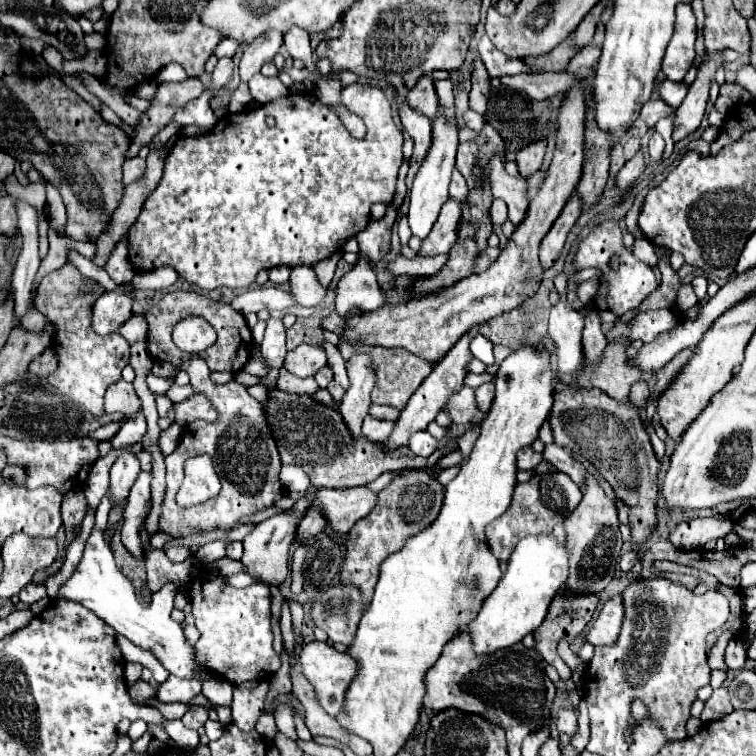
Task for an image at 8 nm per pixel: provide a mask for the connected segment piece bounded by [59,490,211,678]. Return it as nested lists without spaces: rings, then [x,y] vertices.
[[[107,490],[107,494],[101,498],[101,502],[97,506],[97,522],[95,522],[95,528],[93,528],[93,532],[87,540],[83,558],[81,558],[79,566],[75,568],[75,574],[59,588],[59,596],[81,602],[85,608],[93,610],[101,620],[105,620],[115,632],[127,636],[133,644],[151,650],[171,674],[191,676],[193,672],[201,672],[203,678],[211,678],[209,670],[201,668],[201,664],[197,664],[195,652],[185,640],[183,626],[177,624],[175,620],[171,620],[173,598],[175,598],[175,592],[177,592],[175,584],[165,584],[159,592],[155,592],[153,602],[149,606],[145,606],[145,604],[139,602],[133,584],[115,566],[113,552],[111,552],[109,544],[103,540],[103,530],[107,526],[107,516],[109,516],[109,510],[111,510],[109,492],[111,490]]]

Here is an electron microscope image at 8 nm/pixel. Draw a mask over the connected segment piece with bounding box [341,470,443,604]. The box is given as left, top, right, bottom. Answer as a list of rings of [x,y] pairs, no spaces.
[[[413,470],[407,476],[393,480],[385,490],[381,490],[381,500],[377,500],[377,508],[365,518],[361,518],[349,532],[345,564],[341,568],[341,580],[347,584],[357,584],[365,596],[365,604],[373,598],[373,588],[379,578],[379,566],[383,560],[395,552],[399,552],[405,540],[421,528],[427,528],[441,508],[443,486],[433,480],[425,470]]]

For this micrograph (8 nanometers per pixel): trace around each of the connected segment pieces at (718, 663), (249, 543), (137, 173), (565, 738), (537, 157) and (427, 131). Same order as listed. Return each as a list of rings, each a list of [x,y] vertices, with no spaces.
[[[719,636],[717,644],[715,644],[711,650],[710,657],[708,657],[708,664],[711,670],[720,669],[728,671],[729,668],[726,666],[725,661],[723,661],[724,651],[729,643],[729,636]]]
[[[311,486],[307,490],[307,496],[299,498],[289,510],[279,512],[277,516],[271,516],[267,520],[259,522],[253,528],[253,532],[249,536],[245,536],[245,540],[243,540],[245,552],[243,552],[241,562],[243,562],[243,566],[245,566],[245,570],[249,574],[259,576],[259,578],[263,578],[263,582],[269,582],[269,584],[281,584],[285,580],[285,576],[287,576],[287,562],[289,562],[289,550],[291,550],[293,540],[297,536],[297,526],[299,526],[301,518],[305,516],[305,512],[307,512],[307,508],[309,508],[309,504],[311,504],[315,494],[317,494],[317,488]]]
[[[135,156],[135,158],[125,160],[125,164],[123,164],[123,186],[137,182],[143,174],[145,174],[145,160],[143,158]]]
[[[563,708],[557,712],[557,730],[559,730],[559,740],[563,746],[571,744],[571,738],[577,732],[577,716],[573,714],[573,710]]]
[[[543,138],[539,142],[523,146],[517,152],[517,166],[519,166],[519,172],[521,172],[523,178],[529,176],[529,172],[535,172],[537,168],[541,168],[543,156],[545,156],[545,148],[547,148],[547,140]]]
[[[407,104],[401,108],[401,122],[407,128],[407,132],[411,134],[411,138],[415,140],[415,148],[413,148],[413,156],[411,156],[411,166],[409,166],[409,174],[407,174],[407,188],[411,188],[413,178],[419,170],[419,166],[423,164],[429,148],[431,148],[431,122],[421,116],[419,112],[413,112]]]

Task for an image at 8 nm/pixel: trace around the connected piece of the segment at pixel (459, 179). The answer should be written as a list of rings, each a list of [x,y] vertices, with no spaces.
[[[455,170],[453,172],[453,178],[451,178],[451,186],[449,186],[449,196],[455,198],[455,200],[467,200],[469,196],[469,186],[465,184],[465,178]]]

